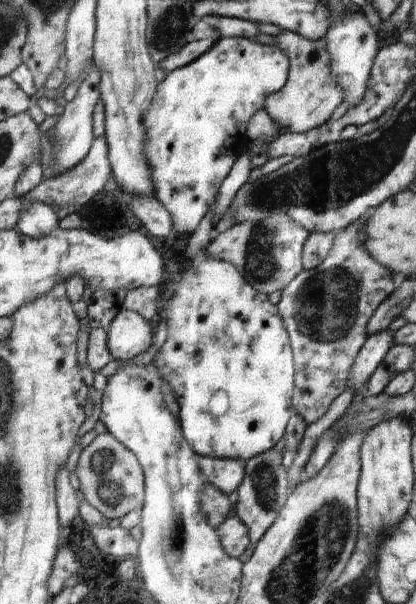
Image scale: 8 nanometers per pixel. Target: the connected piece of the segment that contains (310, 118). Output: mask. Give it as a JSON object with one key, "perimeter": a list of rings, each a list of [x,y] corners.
{"perimeter":[[[280,28],[274,46],[286,54],[290,61],[288,78],[282,90],[266,96],[264,110],[274,122],[278,122],[285,132],[304,133],[312,131],[326,123],[332,112],[340,106],[345,93],[333,76],[333,58],[329,54],[325,38],[320,40],[306,40],[304,36]]]}

